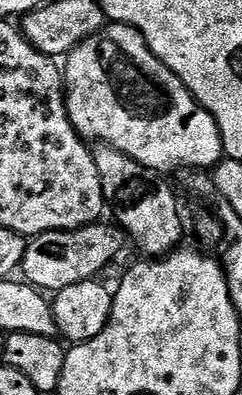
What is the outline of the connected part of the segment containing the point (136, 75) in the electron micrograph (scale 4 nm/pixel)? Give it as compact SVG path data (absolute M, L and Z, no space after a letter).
M121 22L105 24L96 34L87 38L82 44L78 44L62 62L62 73L64 75L64 92L68 103L68 118L72 121L72 127L81 138L92 144L103 144L121 150L126 156L138 160L146 168L157 172L164 170L188 170L187 172L204 172L216 165L221 158L225 157L224 145L218 132L218 124L214 124L214 116L206 112L206 108L197 102L195 96L182 84L182 80L160 58L154 56L154 52L146 44L146 40L136 31L133 26L123 26Z

